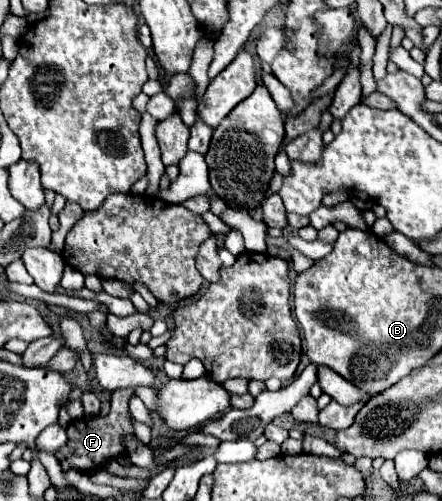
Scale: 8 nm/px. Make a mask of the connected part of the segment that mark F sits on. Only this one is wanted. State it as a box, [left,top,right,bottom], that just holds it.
[58,389,132,473]

